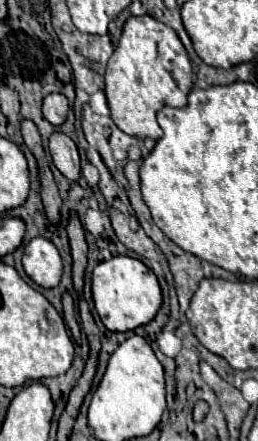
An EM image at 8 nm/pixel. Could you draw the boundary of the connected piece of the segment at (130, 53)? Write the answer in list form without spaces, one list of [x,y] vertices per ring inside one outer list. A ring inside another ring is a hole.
[[[132,16],[124,24],[122,38],[108,60],[106,98],[114,124],[136,138],[162,138],[156,122],[158,110],[164,106],[186,106],[192,90],[192,64],[176,32],[152,16]]]

